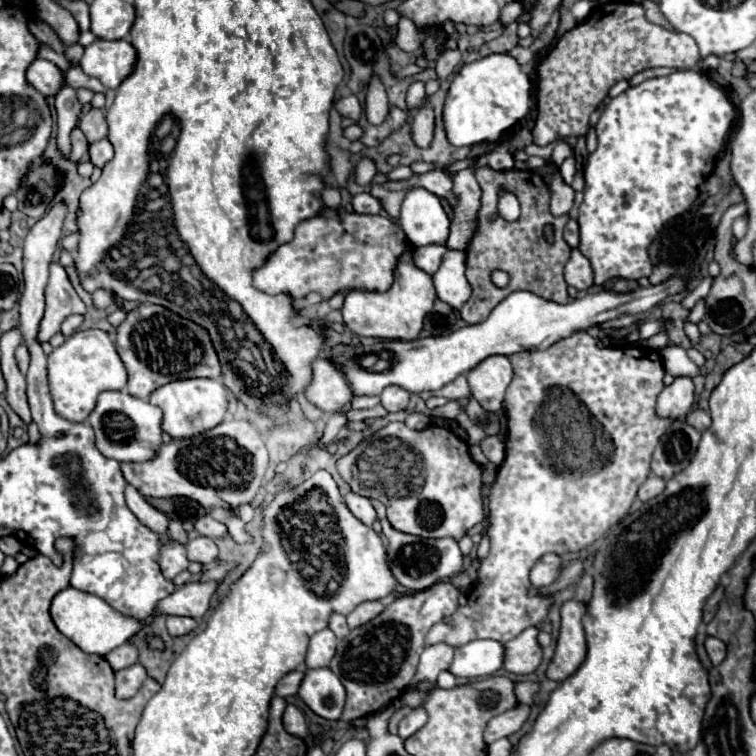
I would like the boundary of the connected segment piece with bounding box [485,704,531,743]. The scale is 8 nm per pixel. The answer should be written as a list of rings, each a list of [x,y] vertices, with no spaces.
[[[518,704],[515,709],[493,717],[485,729],[485,741],[493,743],[501,737],[509,737],[509,735],[517,733],[521,729],[521,725],[527,721],[529,711],[531,711],[529,705]]]

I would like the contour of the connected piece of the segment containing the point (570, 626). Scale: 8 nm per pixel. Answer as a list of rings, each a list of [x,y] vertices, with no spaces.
[[[575,599],[563,603],[561,607],[561,633],[557,639],[555,657],[547,669],[547,677],[557,683],[571,677],[585,661],[587,645],[581,625],[583,613],[585,613],[585,605]]]

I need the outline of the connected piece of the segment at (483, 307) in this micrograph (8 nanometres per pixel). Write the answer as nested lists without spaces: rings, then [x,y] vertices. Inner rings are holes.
[[[491,167],[475,169],[475,177],[483,189],[481,209],[479,209],[479,229],[467,249],[467,279],[473,287],[469,301],[461,307],[461,317],[467,323],[481,323],[509,293],[513,291],[537,291],[539,297],[567,303],[567,283],[563,279],[563,267],[569,261],[571,247],[563,239],[563,227],[569,221],[569,215],[553,217],[549,211],[549,187],[545,181],[525,169],[507,169],[495,171]],[[507,187],[513,191],[521,203],[521,217],[513,223],[505,221],[497,213],[497,195],[499,189]],[[501,269],[509,273],[511,281],[505,289],[499,289],[491,281],[491,273]]]

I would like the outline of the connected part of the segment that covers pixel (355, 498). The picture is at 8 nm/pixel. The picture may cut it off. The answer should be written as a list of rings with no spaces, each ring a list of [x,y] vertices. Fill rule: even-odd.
[[[349,493],[349,495],[345,495],[345,503],[351,509],[351,513],[359,521],[363,521],[365,525],[373,525],[377,521],[377,513],[375,513],[375,509],[367,497],[359,497],[359,495]]]

